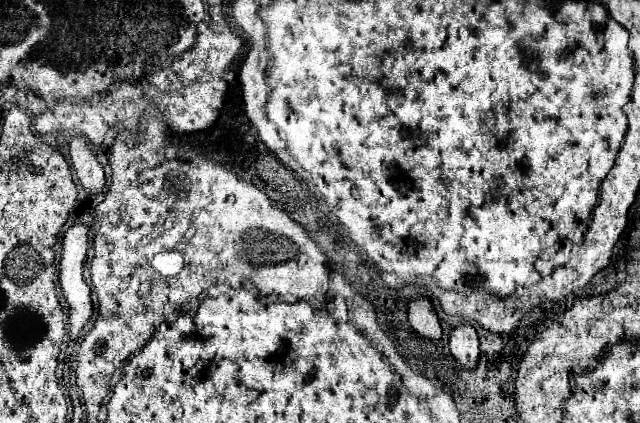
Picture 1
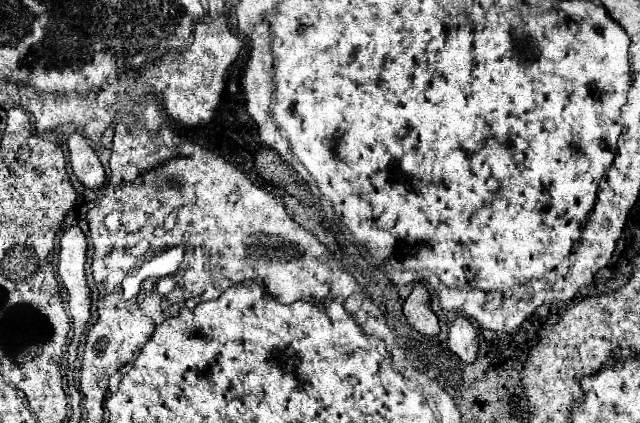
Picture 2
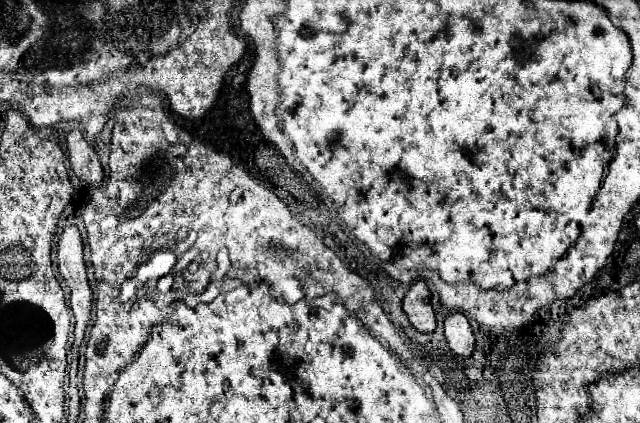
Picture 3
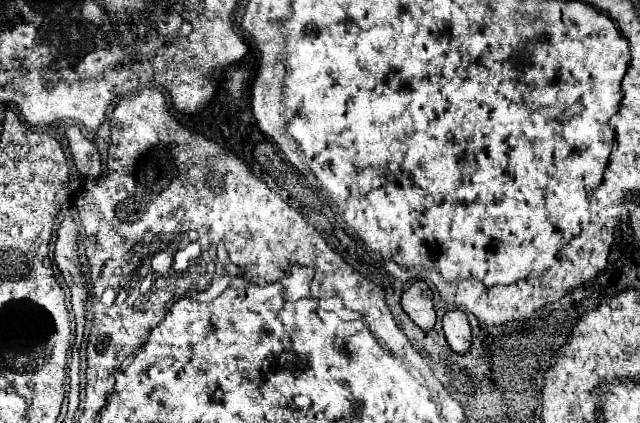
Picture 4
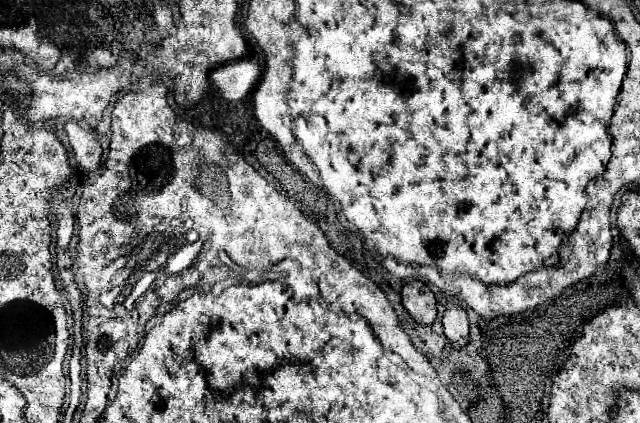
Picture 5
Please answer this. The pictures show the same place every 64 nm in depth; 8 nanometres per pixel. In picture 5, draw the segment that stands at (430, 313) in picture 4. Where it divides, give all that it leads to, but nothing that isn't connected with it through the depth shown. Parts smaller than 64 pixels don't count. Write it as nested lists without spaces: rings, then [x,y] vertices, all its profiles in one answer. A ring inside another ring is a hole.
[[[412,280],[402,288],[402,306],[418,324],[430,326],[436,320],[436,298],[420,280]]]

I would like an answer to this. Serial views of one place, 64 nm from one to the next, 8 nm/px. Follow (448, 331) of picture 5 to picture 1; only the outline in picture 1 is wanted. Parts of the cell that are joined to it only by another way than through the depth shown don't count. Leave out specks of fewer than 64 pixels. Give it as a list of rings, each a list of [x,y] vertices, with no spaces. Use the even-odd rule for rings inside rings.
[[[460,324],[452,330],[450,352],[462,368],[474,370],[478,366],[478,334],[470,324]]]

